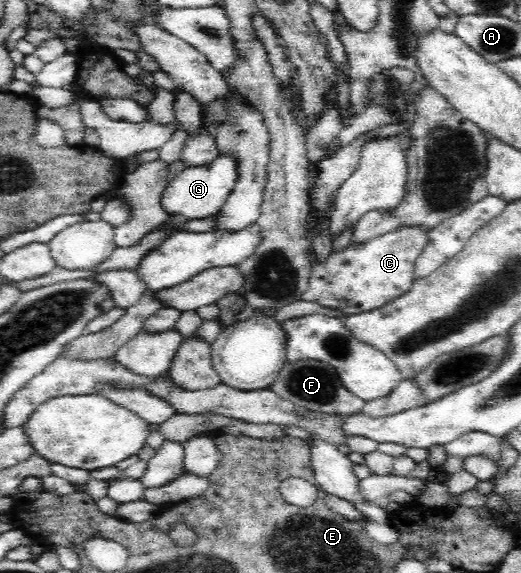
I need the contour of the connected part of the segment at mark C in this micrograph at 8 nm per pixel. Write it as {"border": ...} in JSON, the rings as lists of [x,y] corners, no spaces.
{"border":[[[401,226],[395,232],[379,236],[363,246],[349,246],[342,252],[332,252],[329,262],[323,266],[316,264],[313,256],[315,268],[313,268],[313,276],[309,282],[309,290],[303,294],[303,299],[317,303],[323,308],[336,310],[338,314],[343,314],[345,317],[384,307],[411,288],[415,280],[414,262],[423,252],[427,239],[426,233],[421,229]]]}

